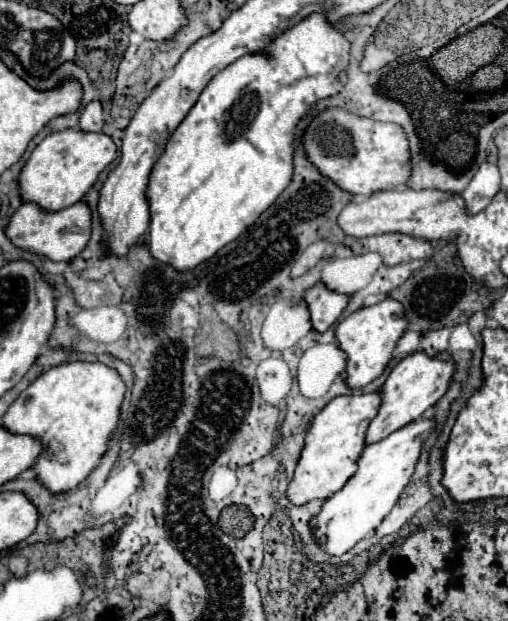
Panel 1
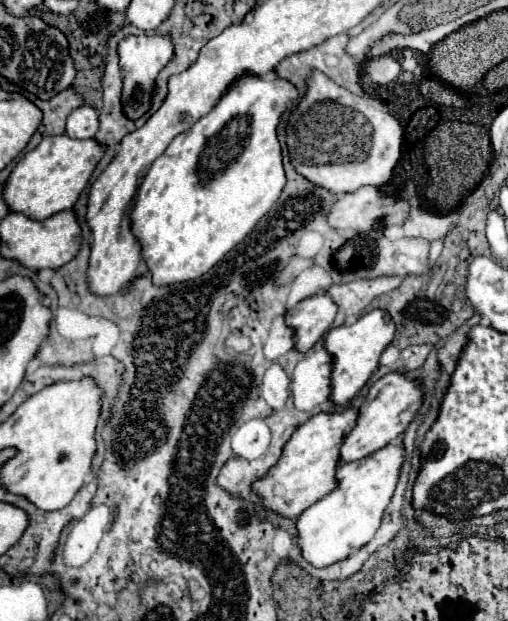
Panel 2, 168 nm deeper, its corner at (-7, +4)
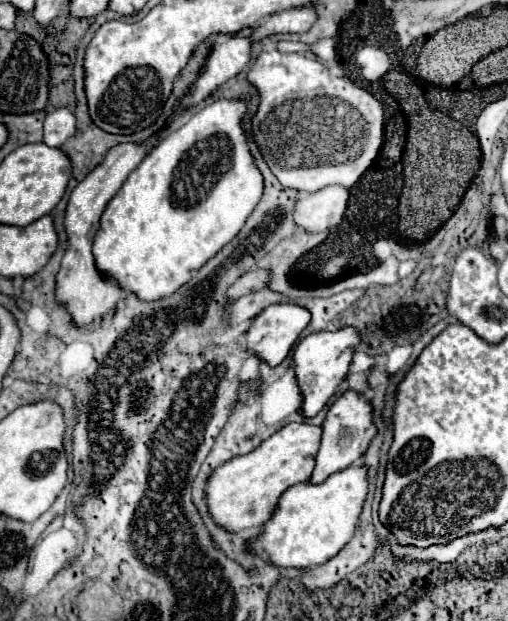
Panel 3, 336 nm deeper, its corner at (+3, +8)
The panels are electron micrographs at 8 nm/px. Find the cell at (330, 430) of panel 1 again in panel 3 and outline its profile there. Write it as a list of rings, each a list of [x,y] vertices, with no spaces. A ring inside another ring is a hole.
[[[292,422],[272,434],[268,440],[264,440],[256,450],[244,456],[236,456],[216,468],[206,486],[208,508],[216,524],[232,532],[264,526],[278,508],[278,500],[284,490],[298,482],[306,482],[314,472],[320,440],[322,426],[314,426],[308,422]]]

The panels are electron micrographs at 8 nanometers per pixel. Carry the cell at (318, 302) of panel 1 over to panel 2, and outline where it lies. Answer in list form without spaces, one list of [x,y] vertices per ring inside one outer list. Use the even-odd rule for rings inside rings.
[[[310,296],[298,302],[294,308],[286,310],[286,324],[294,330],[294,348],[298,352],[308,352],[332,326],[338,306],[330,296]]]

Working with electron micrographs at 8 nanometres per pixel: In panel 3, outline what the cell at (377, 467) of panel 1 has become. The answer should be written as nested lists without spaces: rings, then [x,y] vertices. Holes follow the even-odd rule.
[[[364,464],[348,466],[330,474],[324,482],[300,482],[290,486],[278,510],[264,524],[262,534],[250,540],[254,552],[262,552],[280,568],[310,568],[336,556],[354,536],[364,500],[368,496],[368,468]]]

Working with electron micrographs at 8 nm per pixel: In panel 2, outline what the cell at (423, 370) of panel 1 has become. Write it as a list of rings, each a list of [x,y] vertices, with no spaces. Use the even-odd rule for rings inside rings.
[[[390,372],[390,374],[382,376],[378,382],[374,382],[370,386],[364,402],[360,404],[356,426],[346,434],[346,438],[342,442],[336,468],[344,466],[348,462],[366,458],[366,456],[374,454],[376,450],[388,446],[396,438],[400,438],[402,432],[406,430],[406,426],[412,422],[414,414],[420,410],[420,398],[422,398],[420,382],[406,378],[404,374]]]

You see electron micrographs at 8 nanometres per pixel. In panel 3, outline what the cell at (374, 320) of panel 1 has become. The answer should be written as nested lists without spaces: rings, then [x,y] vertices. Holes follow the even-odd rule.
[[[344,326],[336,332],[322,330],[322,332],[308,334],[294,348],[294,372],[304,396],[304,406],[302,406],[304,416],[316,416],[328,404],[328,400],[336,394],[338,386],[342,384],[342,380],[346,378],[350,370],[354,348],[358,344],[360,344],[360,332],[354,326]]]

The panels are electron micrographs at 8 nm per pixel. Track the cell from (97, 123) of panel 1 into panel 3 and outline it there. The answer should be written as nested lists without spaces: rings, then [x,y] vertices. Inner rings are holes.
[[[58,108],[46,114],[44,142],[48,146],[62,146],[76,132],[76,116],[68,108]]]

